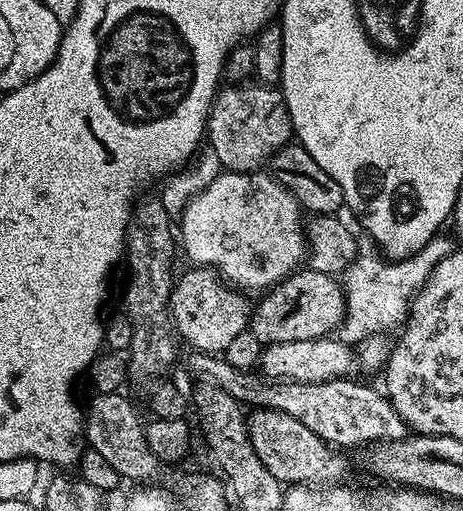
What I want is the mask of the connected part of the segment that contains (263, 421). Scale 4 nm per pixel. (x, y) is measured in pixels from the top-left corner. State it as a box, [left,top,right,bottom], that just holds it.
[247,408,349,486]

